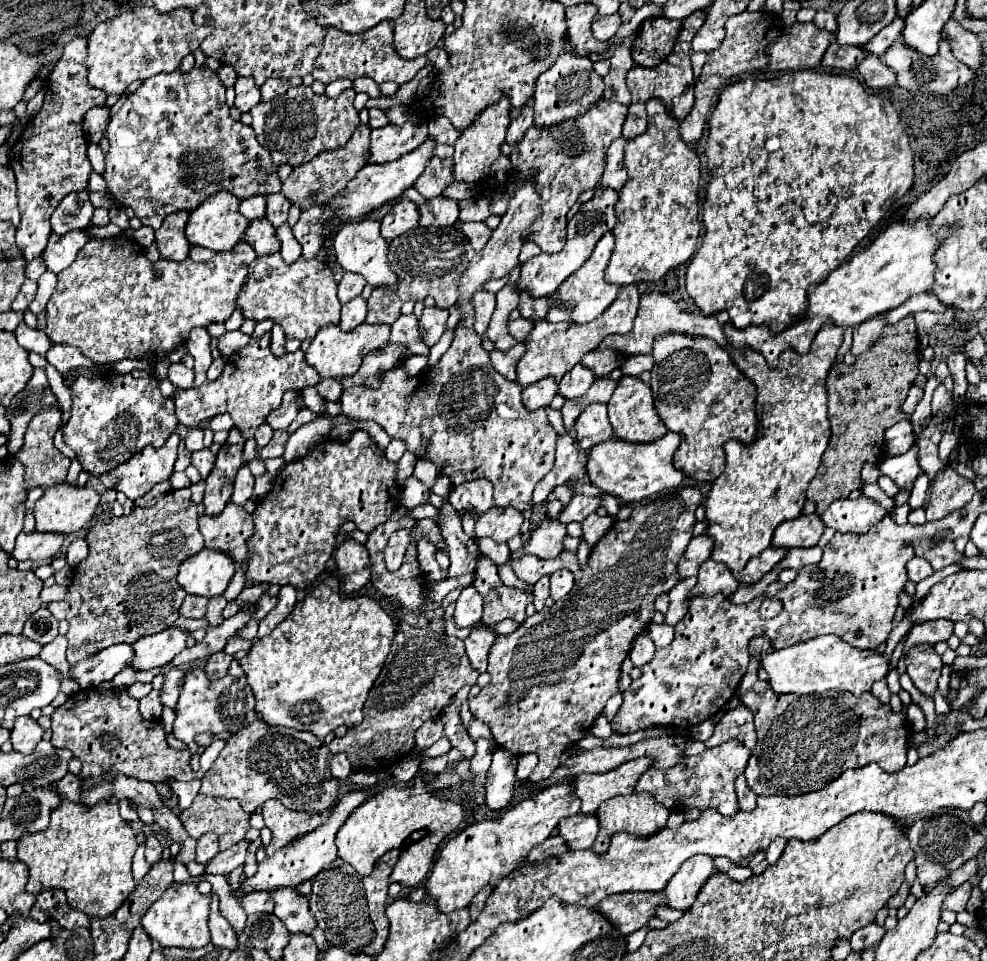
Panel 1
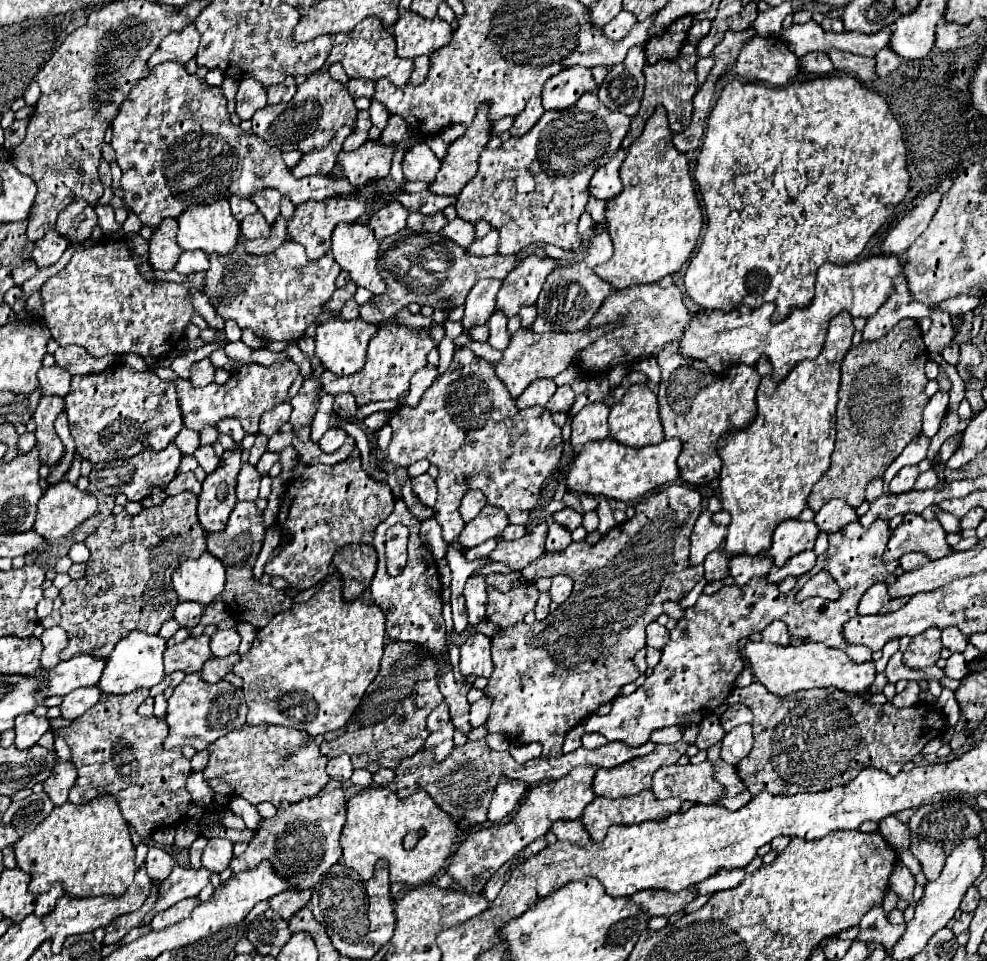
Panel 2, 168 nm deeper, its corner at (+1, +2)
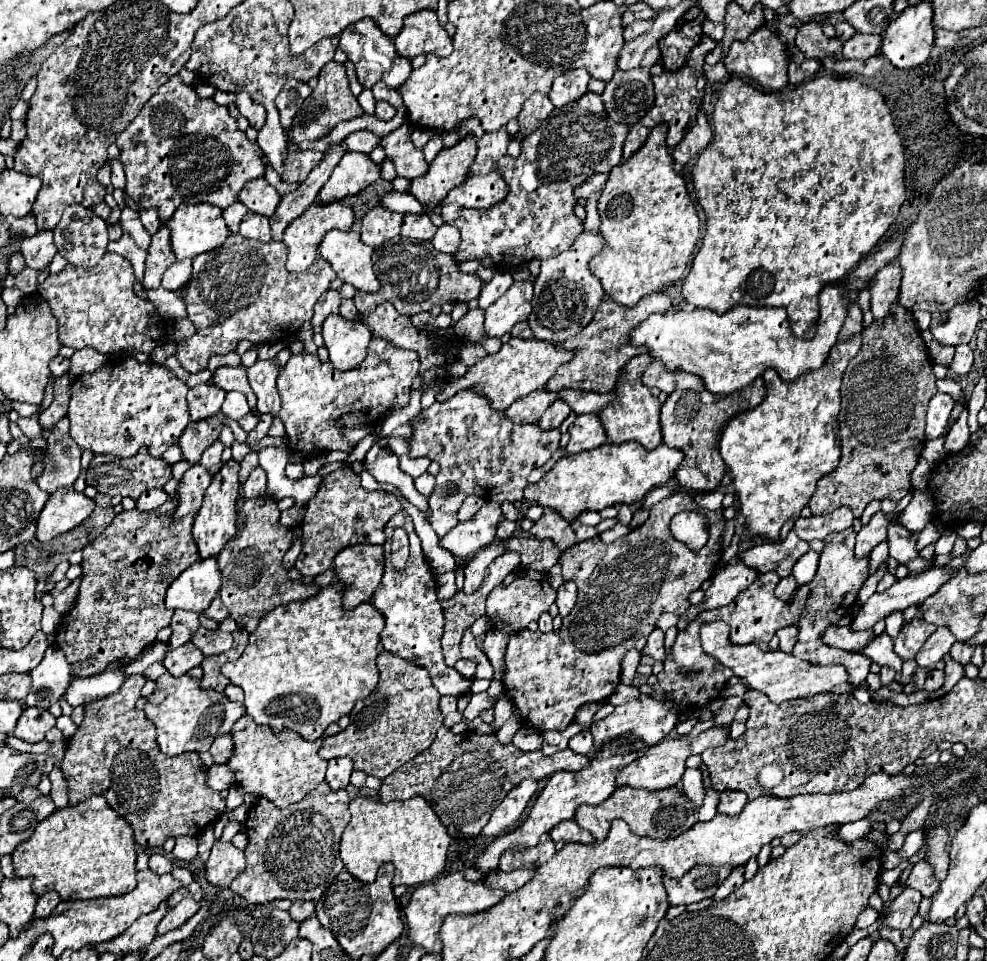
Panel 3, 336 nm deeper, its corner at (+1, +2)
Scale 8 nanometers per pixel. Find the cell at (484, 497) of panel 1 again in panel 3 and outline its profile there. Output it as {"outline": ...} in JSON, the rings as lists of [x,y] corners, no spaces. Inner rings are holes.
{"outline":[[[478,495],[466,497],[466,501],[462,503],[462,507],[460,507],[460,511],[458,511],[458,521],[468,521],[468,519],[472,519],[482,505],[484,505],[484,499],[482,499],[482,497],[478,497]]]}

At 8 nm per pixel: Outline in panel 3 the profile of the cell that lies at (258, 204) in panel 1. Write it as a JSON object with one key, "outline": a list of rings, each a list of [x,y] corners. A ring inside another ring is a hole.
{"outline":[[[236,201],[234,205],[230,205],[230,207],[224,209],[224,221],[226,221],[226,225],[228,225],[228,229],[230,229],[232,233],[238,233],[238,225],[240,225],[242,217],[246,215],[246,211],[248,211],[248,209],[246,209],[240,201]]]}

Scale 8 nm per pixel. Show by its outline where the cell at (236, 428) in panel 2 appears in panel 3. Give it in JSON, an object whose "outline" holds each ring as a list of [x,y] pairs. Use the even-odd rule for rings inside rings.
{"outline":[[[230,391],[226,393],[222,411],[224,411],[224,415],[230,417],[230,419],[240,419],[240,417],[244,417],[246,413],[250,413],[250,407],[248,407],[248,401],[246,401],[246,397],[244,397],[242,393]]]}

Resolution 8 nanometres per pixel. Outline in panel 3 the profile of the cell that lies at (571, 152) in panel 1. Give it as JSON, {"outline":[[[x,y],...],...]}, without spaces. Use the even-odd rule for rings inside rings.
{"outline":[[[586,93],[578,101],[564,105],[560,109],[554,109],[532,135],[524,137],[522,155],[518,159],[506,155],[502,157],[502,161],[498,161],[496,169],[504,175],[504,179],[510,185],[506,203],[498,203],[490,209],[466,209],[458,205],[444,207],[444,213],[446,213],[444,223],[458,227],[462,235],[458,249],[454,251],[454,261],[456,263],[464,263],[470,259],[482,261],[490,257],[500,271],[508,271],[512,269],[512,265],[522,265],[532,259],[544,261],[570,249],[576,237],[584,231],[582,221],[574,215],[574,205],[576,205],[574,187],[586,181],[594,173],[610,173],[616,165],[620,165],[622,145],[626,135],[628,135],[628,127],[608,117],[602,97],[596,93]]]}

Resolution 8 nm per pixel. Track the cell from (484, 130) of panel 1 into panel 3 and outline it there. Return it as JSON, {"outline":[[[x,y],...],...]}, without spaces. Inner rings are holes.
{"outline":[[[472,135],[450,149],[442,149],[430,163],[428,173],[410,183],[408,193],[428,211],[434,211],[438,203],[442,203],[442,199],[466,179],[466,169],[470,169],[470,161],[474,161],[474,149],[476,139]]]}

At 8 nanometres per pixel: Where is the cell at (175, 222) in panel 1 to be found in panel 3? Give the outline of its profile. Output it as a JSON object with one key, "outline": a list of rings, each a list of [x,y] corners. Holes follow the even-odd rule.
{"outline":[[[162,225],[154,235],[152,243],[148,247],[148,257],[146,257],[146,271],[142,285],[144,289],[158,289],[162,273],[176,261],[172,249],[170,249],[170,231]]]}

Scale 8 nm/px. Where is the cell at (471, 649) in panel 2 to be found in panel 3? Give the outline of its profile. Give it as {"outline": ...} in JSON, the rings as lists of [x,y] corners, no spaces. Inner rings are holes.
{"outline":[[[460,659],[454,669],[456,669],[462,677],[472,679],[472,677],[474,677],[474,671],[476,671],[476,663],[474,663],[474,661],[468,661],[468,659]]]}

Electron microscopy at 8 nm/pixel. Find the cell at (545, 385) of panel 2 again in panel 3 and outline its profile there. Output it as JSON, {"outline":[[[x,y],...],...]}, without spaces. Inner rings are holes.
{"outline":[[[544,389],[528,393],[524,397],[518,397],[508,409],[506,417],[512,419],[514,423],[536,423],[538,417],[554,403],[556,393],[548,393]]]}

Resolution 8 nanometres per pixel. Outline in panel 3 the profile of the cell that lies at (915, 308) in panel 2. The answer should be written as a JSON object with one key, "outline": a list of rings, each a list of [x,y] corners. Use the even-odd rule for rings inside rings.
{"outline":[[[894,259],[892,263],[888,263],[886,267],[882,267],[874,281],[870,283],[870,293],[872,293],[872,313],[874,313],[874,321],[882,321],[882,317],[888,315],[890,305],[896,303],[898,299],[898,291],[900,291],[900,263],[898,259]]]}

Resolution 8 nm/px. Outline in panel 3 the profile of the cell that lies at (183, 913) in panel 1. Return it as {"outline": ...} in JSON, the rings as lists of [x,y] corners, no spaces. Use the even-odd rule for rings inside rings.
{"outline":[[[182,899],[172,911],[166,913],[164,919],[160,921],[160,925],[158,925],[158,935],[164,935],[164,933],[168,933],[168,931],[172,931],[172,929],[182,927],[198,909],[200,909],[198,901],[194,901],[194,899]]]}

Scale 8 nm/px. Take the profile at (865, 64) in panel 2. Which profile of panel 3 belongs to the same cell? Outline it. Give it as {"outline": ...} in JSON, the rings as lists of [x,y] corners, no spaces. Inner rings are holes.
{"outline":[[[804,23],[798,29],[796,35],[796,47],[810,59],[822,59],[826,55],[836,55],[842,59],[842,41],[840,39],[828,39],[822,31],[820,23]]]}

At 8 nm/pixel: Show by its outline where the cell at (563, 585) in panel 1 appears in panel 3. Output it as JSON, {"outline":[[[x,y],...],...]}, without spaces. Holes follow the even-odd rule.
{"outline":[[[566,581],[558,587],[556,605],[560,609],[560,617],[566,617],[572,611],[572,607],[576,605],[576,593],[578,593],[578,589],[576,589],[574,581]]]}

